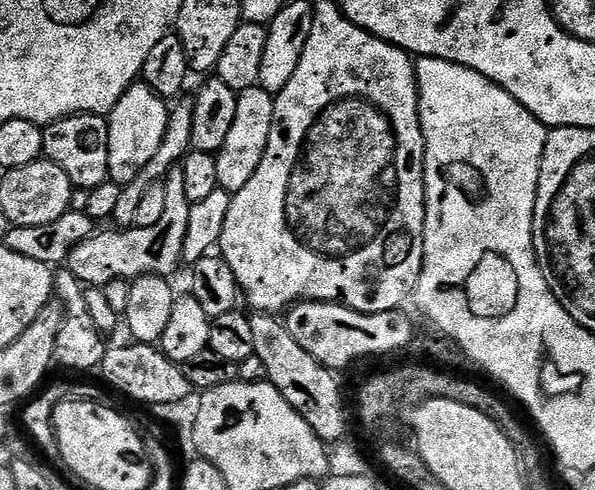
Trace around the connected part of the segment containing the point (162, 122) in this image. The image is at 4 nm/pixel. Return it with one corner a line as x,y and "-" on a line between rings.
142,81
134,83
117,101
117,105
106,116
109,125
109,179
110,182
124,185
131,183
157,149
161,149
161,137
165,137
168,100
163,99
149,85

